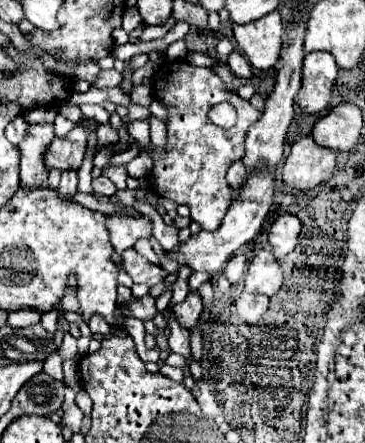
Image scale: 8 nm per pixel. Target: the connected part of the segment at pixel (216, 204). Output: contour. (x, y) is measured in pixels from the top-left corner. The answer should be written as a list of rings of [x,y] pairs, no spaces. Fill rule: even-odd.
[[[189,61],[163,63],[153,77],[153,93],[167,107],[169,119],[167,153],[157,155],[155,147],[149,145],[155,161],[149,175],[151,187],[159,197],[189,205],[191,219],[203,230],[217,231],[231,205],[231,187],[225,179],[225,173],[233,161],[243,157],[245,133],[257,121],[257,117],[261,117],[261,113],[253,109],[249,101],[243,101],[237,93],[229,91],[209,67],[195,67]],[[223,101],[231,103],[237,111],[237,123],[231,129],[213,125],[207,117],[207,111]]]

